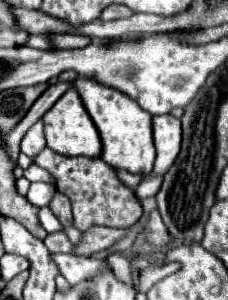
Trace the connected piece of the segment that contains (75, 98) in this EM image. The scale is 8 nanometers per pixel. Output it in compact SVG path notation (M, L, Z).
M69 89L45 115L43 115L43 123L45 123L45 139L47 139L47 147L61 153L61 155L85 155L85 157L99 157L103 151L103 143L99 137L99 131L95 127L95 123L91 121L87 109L83 107L83 101L79 97L79 93L75 89Z

